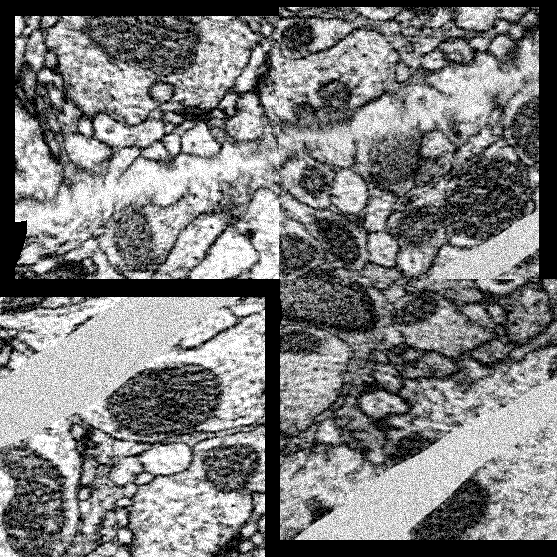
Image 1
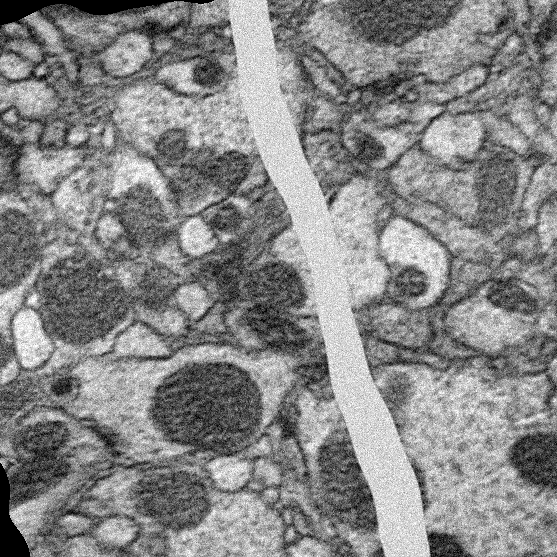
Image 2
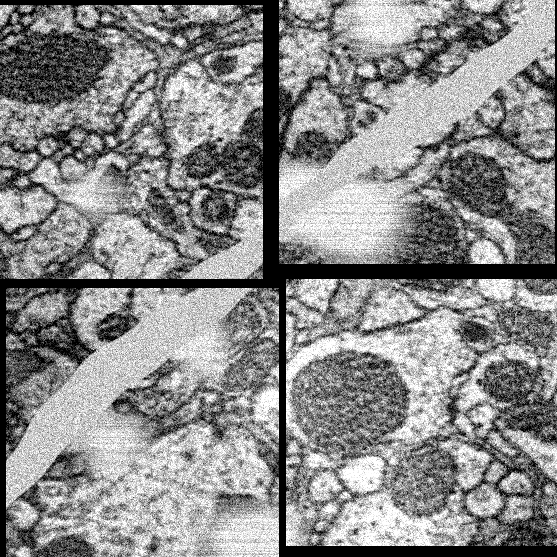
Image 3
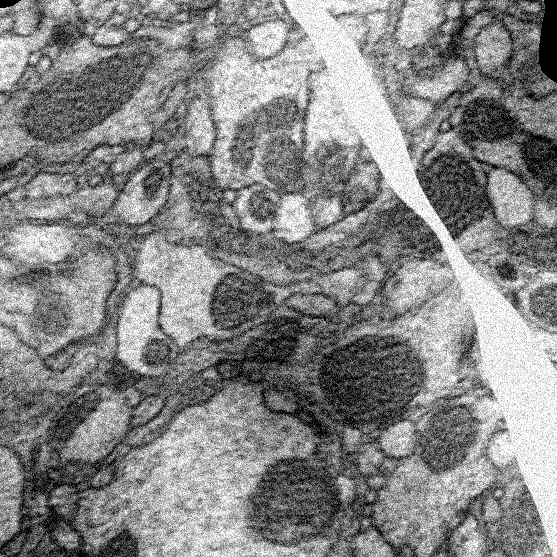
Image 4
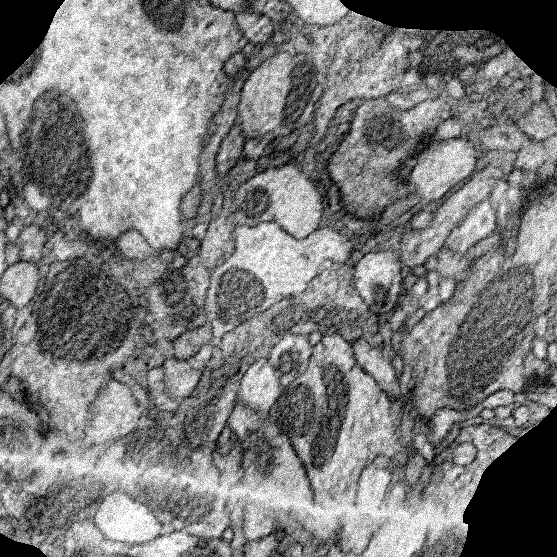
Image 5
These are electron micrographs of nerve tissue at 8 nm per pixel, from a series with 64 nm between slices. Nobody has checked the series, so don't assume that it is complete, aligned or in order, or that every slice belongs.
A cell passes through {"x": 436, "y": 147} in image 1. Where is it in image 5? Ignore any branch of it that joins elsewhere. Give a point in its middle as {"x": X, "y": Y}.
{"x": 229, "y": 464}

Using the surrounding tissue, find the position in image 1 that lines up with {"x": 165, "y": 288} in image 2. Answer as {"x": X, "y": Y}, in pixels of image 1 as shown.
{"x": 403, "y": 227}

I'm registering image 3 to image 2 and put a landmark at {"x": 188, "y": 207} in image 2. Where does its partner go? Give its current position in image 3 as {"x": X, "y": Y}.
{"x": 248, "y": 188}

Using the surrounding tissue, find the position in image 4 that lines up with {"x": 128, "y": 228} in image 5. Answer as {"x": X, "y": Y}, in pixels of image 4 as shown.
{"x": 273, "y": 412}

